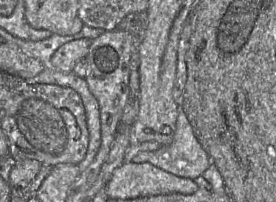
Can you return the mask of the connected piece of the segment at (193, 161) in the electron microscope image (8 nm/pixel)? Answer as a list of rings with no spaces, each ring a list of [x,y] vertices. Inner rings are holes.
[[[180,111],[173,141],[154,152],[140,152],[133,159],[136,164],[150,163],[172,175],[191,180],[202,176],[211,158],[197,140],[193,128],[183,111]]]

